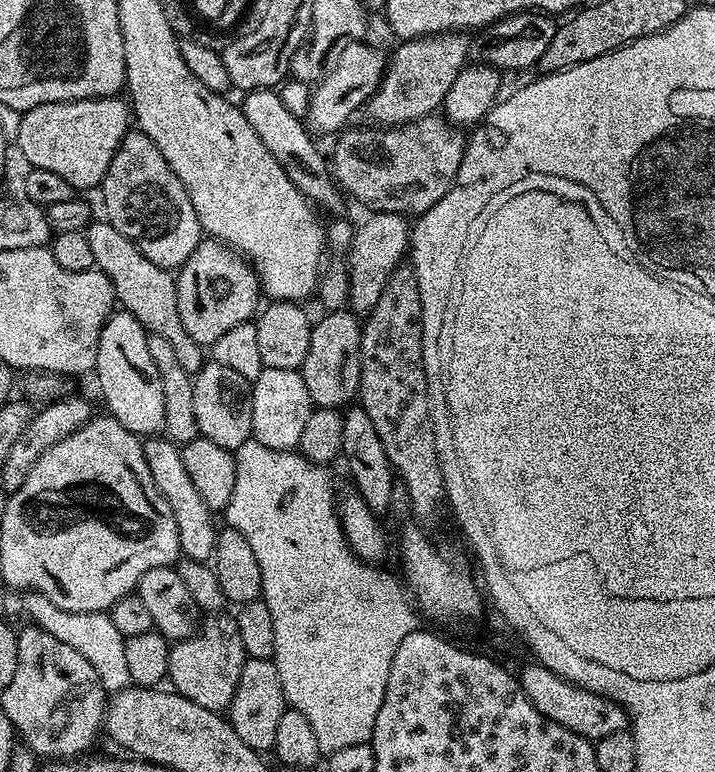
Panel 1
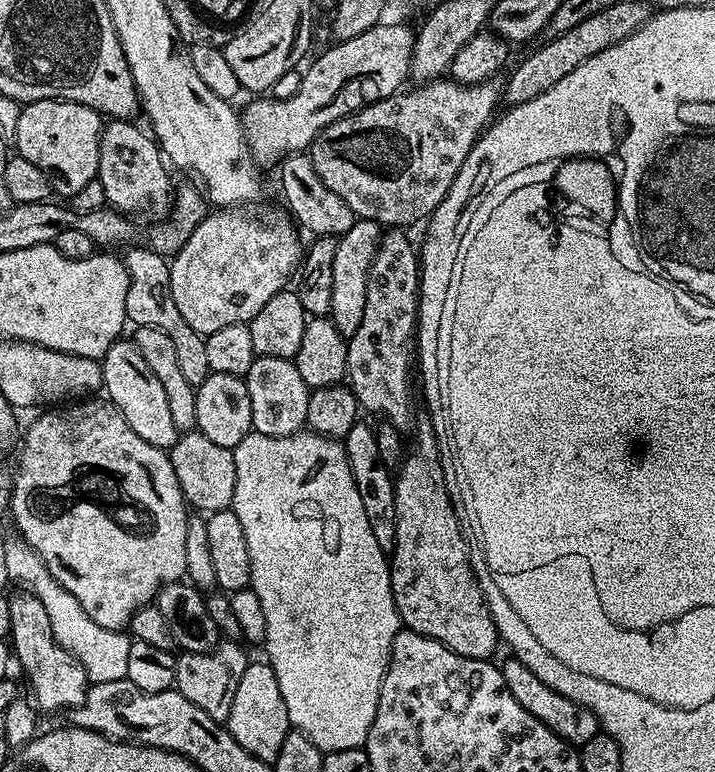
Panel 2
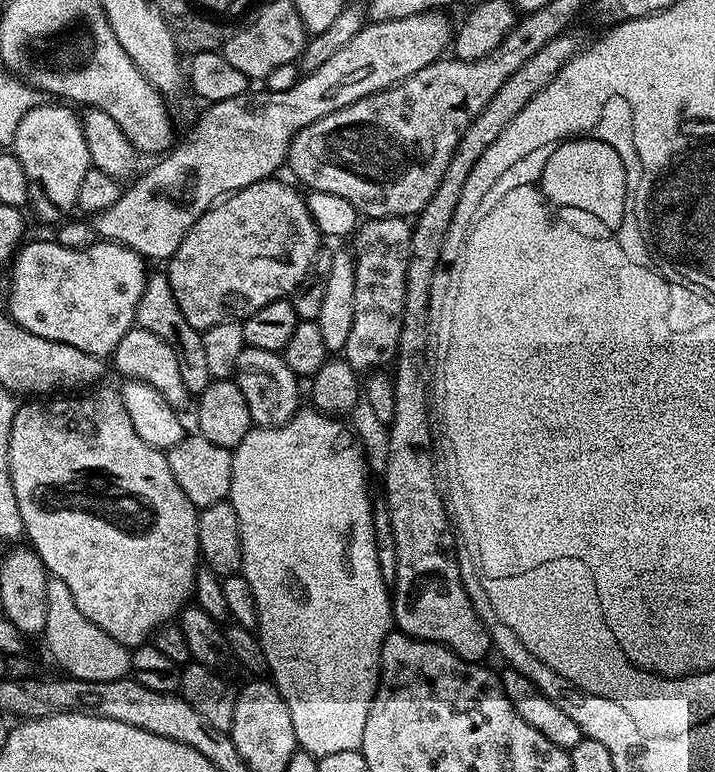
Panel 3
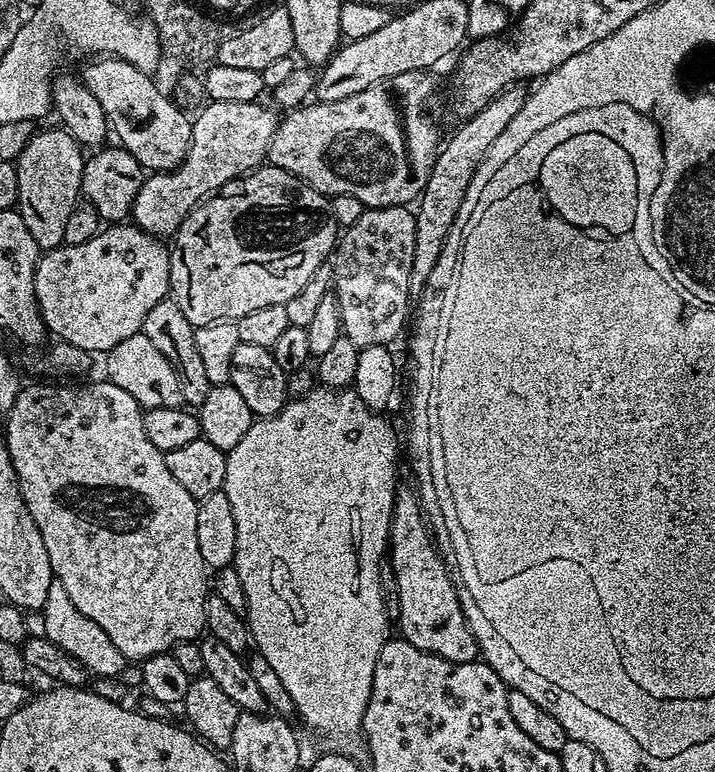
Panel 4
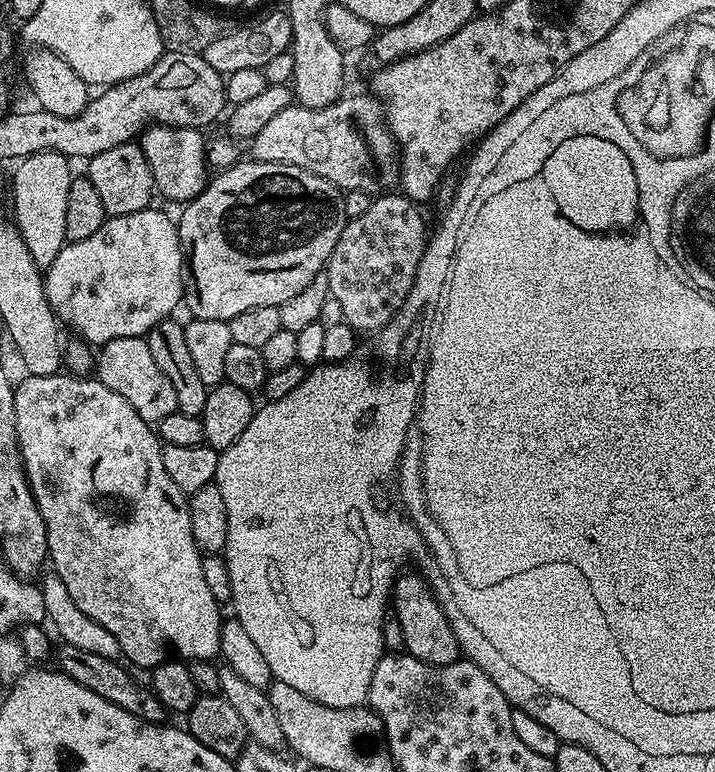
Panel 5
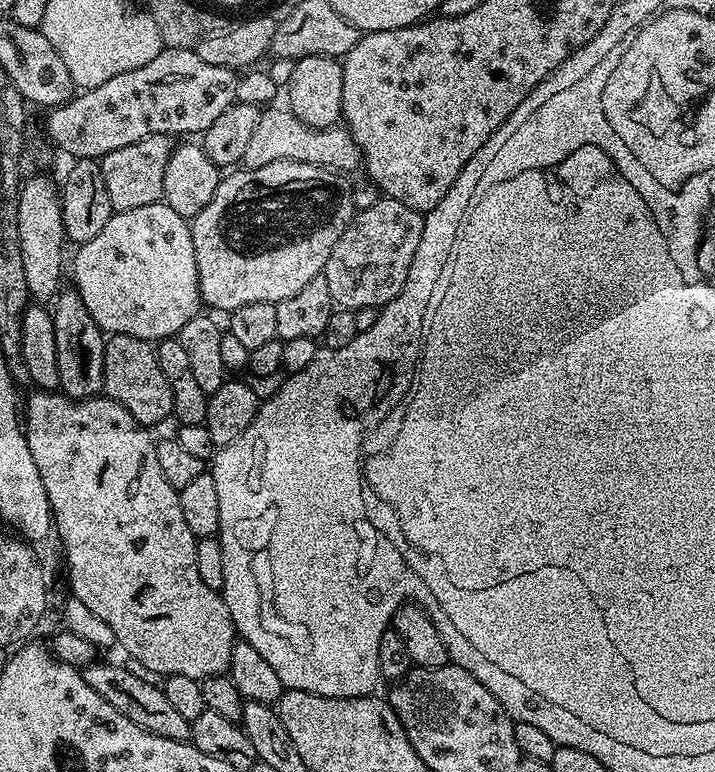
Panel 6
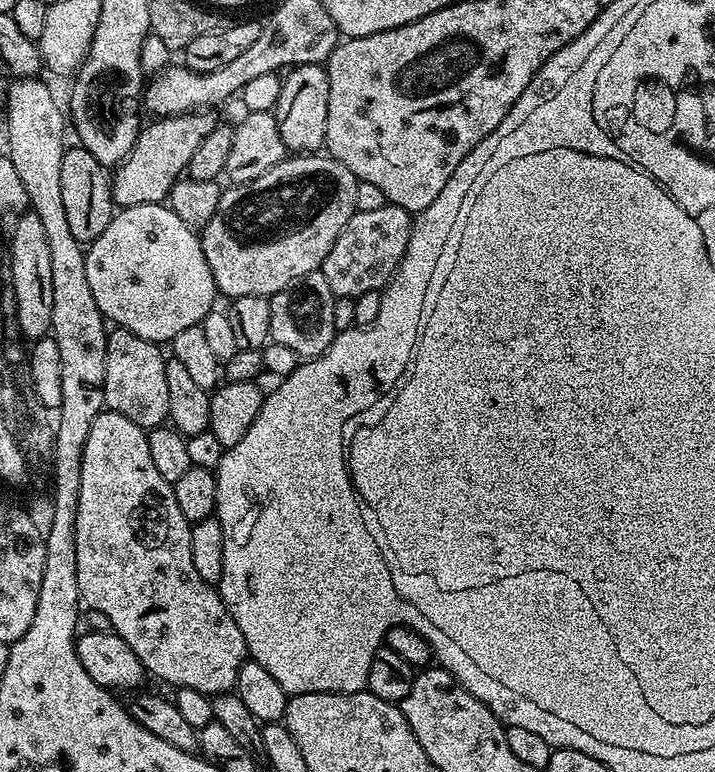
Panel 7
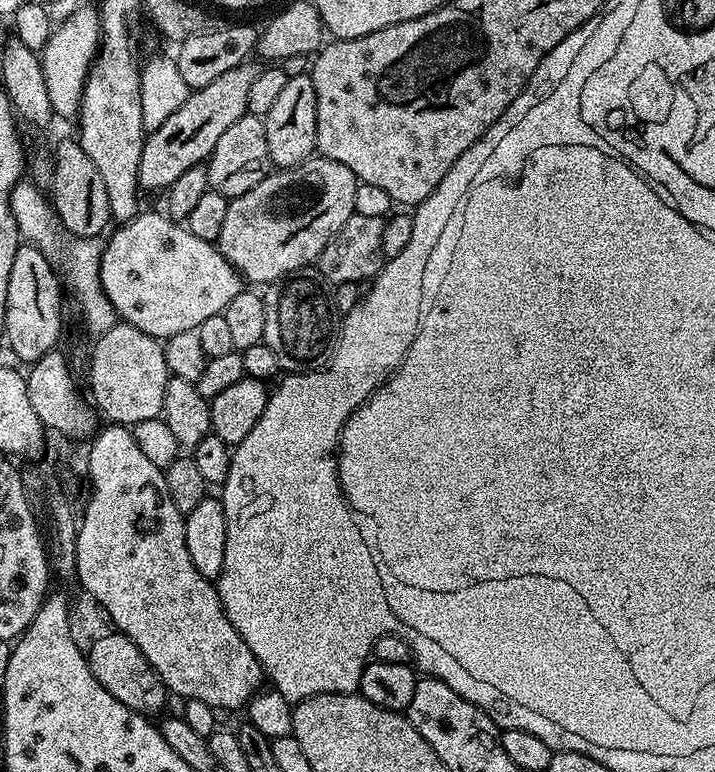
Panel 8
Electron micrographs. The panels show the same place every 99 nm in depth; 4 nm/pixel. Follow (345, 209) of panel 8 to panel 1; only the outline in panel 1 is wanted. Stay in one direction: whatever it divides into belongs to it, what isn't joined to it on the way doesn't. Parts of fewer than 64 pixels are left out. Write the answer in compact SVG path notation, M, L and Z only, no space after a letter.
M201 239L194 254L190 254L175 273L175 278L182 326L186 326L186 334L190 334L194 342L205 346L218 342L233 326L249 323L262 304L260 279L251 263L219 240Z

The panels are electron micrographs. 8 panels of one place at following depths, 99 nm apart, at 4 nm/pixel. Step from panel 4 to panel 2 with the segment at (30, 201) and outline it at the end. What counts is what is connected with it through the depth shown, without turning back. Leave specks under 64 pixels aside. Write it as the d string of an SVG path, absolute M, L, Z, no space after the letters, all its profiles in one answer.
M34 100L21 107L14 148L46 173L55 195L57 192L70 198L78 194L86 182L97 179L101 131L101 113L90 106L69 100Z

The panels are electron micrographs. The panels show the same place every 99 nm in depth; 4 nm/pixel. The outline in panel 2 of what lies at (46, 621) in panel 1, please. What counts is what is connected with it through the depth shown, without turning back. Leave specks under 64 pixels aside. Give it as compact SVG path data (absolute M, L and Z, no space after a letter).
M12 534L6 539L6 566L10 569L10 581L17 589L34 594L38 602L46 610L50 618L50 630L54 630L57 644L74 654L84 668L91 683L112 682L127 679L127 657L130 655L131 637L123 631L106 630L106 626L98 626L86 610L82 610L82 602L74 598L56 581L54 574L42 562L42 558L31 546L21 540L19 535Z

